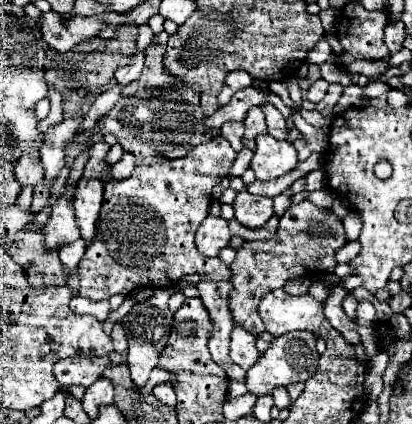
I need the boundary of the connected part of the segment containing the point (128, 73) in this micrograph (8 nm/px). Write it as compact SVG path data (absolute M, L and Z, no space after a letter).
M138 52L138 54L132 58L132 64L130 64L130 66L120 68L120 70L114 74L114 80L116 80L120 86L126 86L128 82L134 82L134 80L140 76L142 66L144 66L144 54Z

